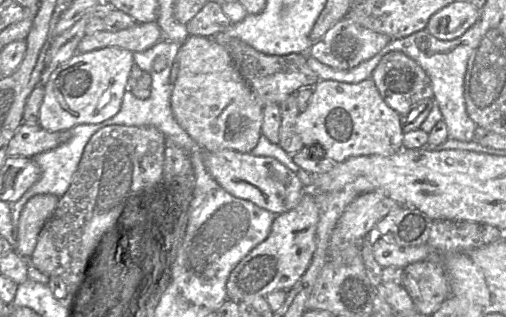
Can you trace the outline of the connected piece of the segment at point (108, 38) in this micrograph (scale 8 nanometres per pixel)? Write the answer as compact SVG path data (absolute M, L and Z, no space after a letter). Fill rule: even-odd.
M157 22L136 23L117 32L101 31L85 35L77 46L77 54L84 54L105 47L118 47L132 53L142 52L164 38Z

